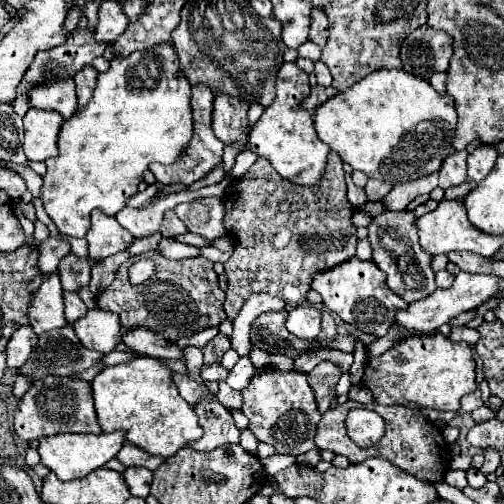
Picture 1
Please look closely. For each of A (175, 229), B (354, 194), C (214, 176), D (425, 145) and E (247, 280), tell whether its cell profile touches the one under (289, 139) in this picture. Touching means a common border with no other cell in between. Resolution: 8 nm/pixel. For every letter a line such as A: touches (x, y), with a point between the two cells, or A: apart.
A: apart
B: apart
C: apart
D: touches (317, 134)
E: touches (290, 180)

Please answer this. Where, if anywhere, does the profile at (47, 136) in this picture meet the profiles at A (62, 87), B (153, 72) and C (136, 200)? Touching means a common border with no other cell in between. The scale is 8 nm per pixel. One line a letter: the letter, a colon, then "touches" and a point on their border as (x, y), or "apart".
A: touches (49, 109)
B: touches (56, 143)
C: apart

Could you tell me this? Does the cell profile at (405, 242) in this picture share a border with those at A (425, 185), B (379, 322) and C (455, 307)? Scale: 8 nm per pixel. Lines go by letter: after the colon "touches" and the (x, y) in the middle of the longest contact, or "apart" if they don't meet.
A: touches (396, 211)
B: touches (387, 283)
C: touches (423, 297)

